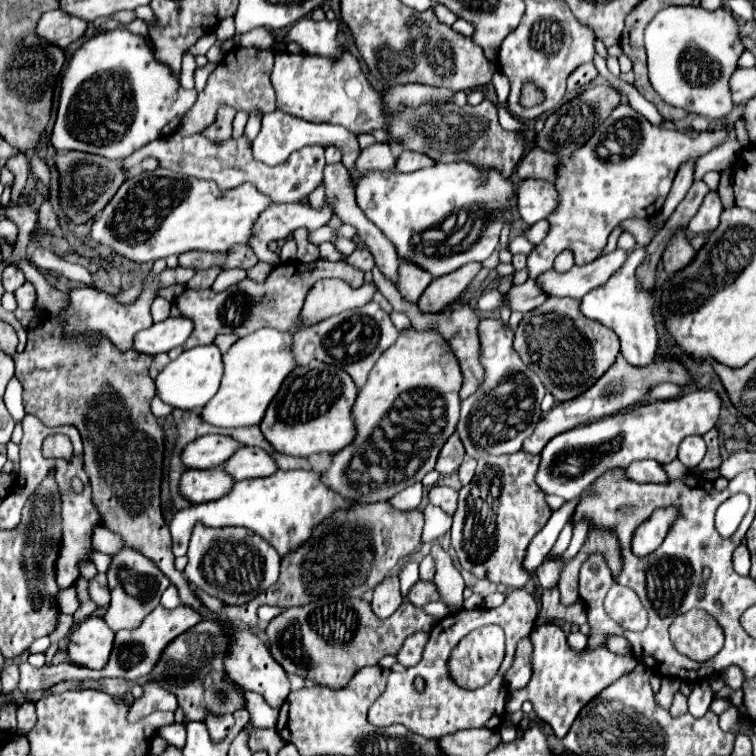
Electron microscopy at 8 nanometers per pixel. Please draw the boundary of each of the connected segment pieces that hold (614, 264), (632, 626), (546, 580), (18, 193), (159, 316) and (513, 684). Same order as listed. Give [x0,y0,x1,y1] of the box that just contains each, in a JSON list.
[[536,248,626,298],[606,584,646,630],[536,560,566,590],[8,154,28,202],[152,298,172,322],[506,638,532,690]]

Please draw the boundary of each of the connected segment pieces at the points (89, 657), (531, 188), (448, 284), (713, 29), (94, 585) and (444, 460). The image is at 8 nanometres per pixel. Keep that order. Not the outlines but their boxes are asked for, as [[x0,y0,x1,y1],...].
[[68,616,114,668],[516,180,558,224],[418,262,482,314],[646,6,744,118],[88,572,110,606],[436,434,464,476]]

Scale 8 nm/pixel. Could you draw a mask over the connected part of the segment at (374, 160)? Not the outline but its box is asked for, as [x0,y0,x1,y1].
[356,142,396,172]

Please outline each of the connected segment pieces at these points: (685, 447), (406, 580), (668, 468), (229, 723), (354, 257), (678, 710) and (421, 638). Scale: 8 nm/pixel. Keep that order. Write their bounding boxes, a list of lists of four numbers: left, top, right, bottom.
[[678,436,704,470],[400,562,418,596],[662,460,688,478],[206,714,234,742],[342,248,374,272],[670,692,688,716],[396,632,428,664]]

